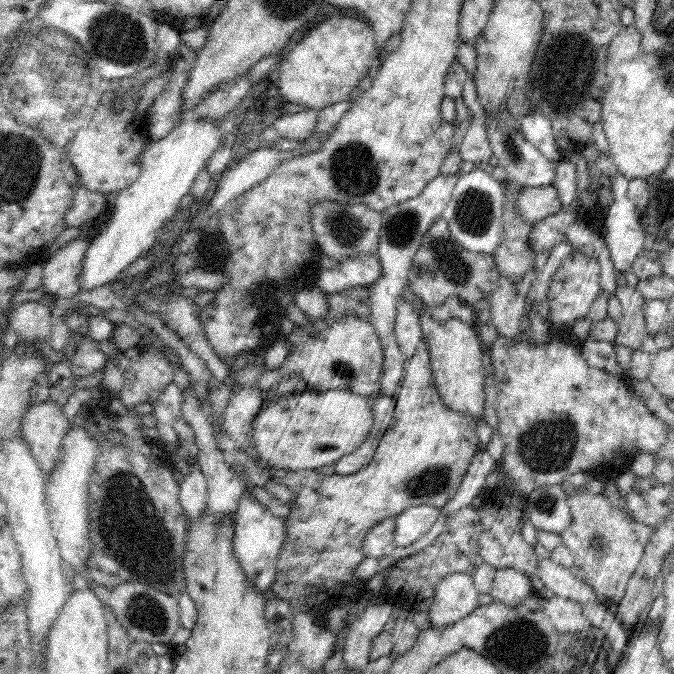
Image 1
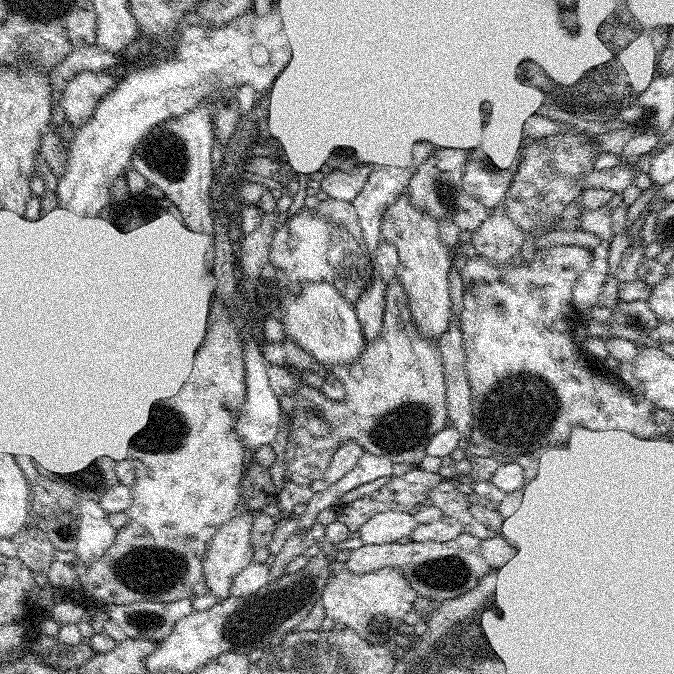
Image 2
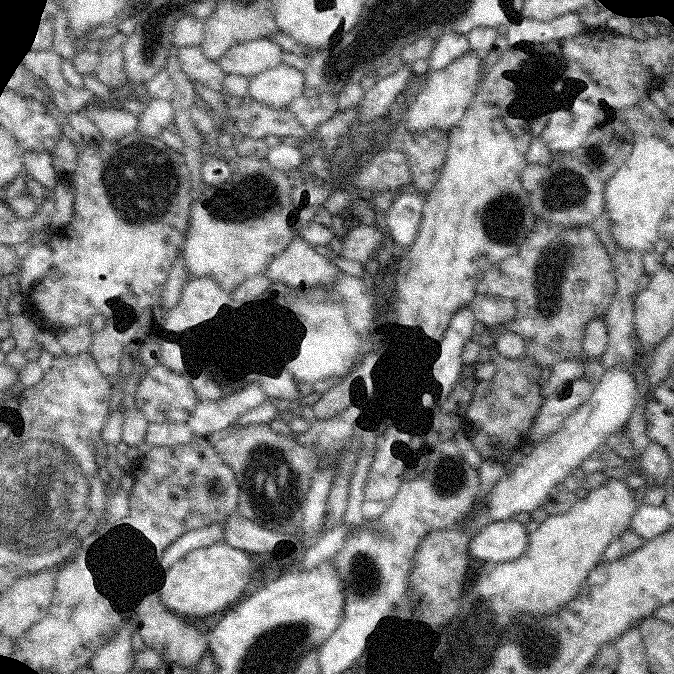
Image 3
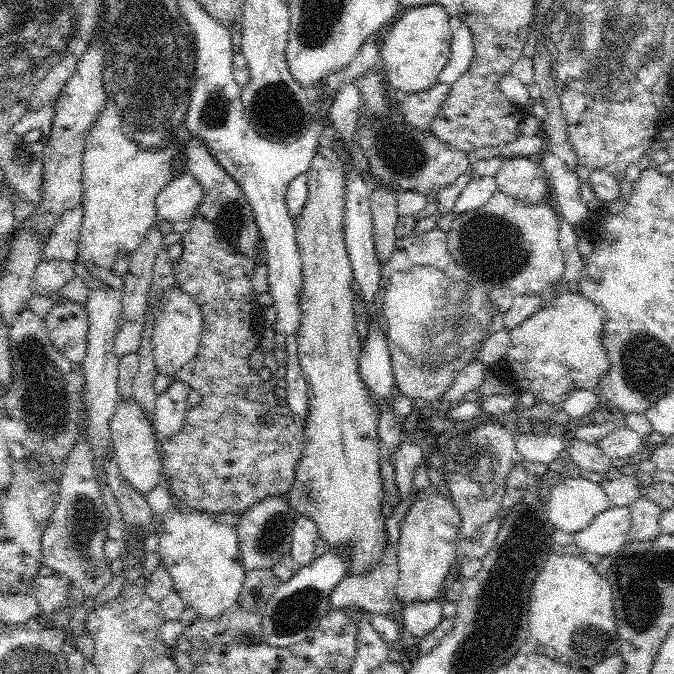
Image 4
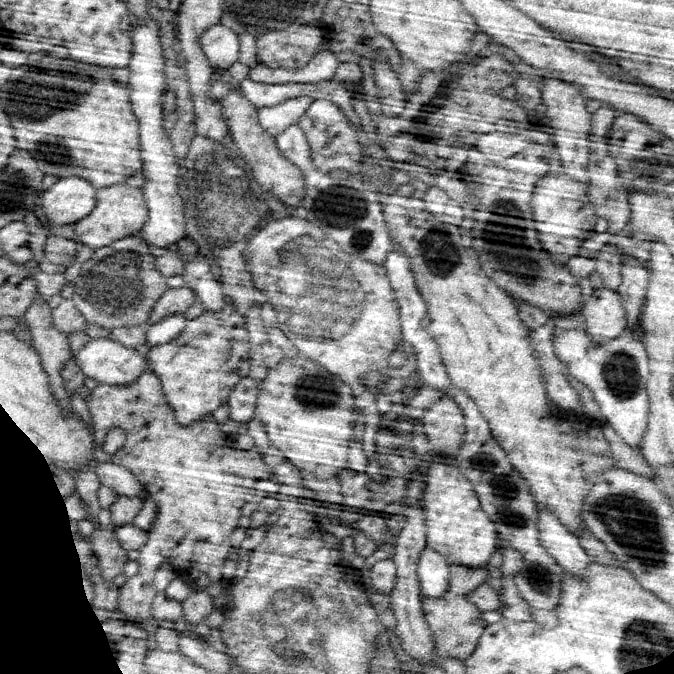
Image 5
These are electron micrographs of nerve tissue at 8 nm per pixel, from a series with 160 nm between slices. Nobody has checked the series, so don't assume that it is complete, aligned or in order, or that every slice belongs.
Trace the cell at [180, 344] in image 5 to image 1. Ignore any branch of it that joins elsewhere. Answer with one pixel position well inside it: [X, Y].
[424, 456]

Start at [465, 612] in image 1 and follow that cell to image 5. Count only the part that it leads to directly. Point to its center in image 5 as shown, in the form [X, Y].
[120, 211]

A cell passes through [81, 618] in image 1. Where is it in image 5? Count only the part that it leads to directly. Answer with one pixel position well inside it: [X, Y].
[426, 23]

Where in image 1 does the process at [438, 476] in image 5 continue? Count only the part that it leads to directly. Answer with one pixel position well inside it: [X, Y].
[321, 71]

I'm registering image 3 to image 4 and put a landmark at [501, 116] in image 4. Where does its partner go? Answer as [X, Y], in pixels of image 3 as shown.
[161, 476]

